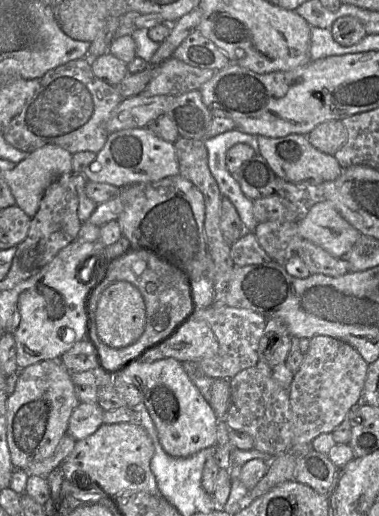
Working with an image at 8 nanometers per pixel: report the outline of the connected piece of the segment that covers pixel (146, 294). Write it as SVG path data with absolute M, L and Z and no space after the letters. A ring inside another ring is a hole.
M129 248L122 256L111 261L100 261L95 266L97 269L101 269L101 275L109 274L109 278L103 284L98 284L95 281L92 286L94 292L90 303L91 322L87 329L86 338L94 344L99 356L100 367L103 369L117 367L127 359L137 355L147 345L167 335L186 318L192 306L191 293L187 286L181 283L178 273L175 273L165 260L150 250ZM105 265L107 265L106 272L104 272ZM118 281L133 284L142 294L146 307L146 324L143 334L136 342L124 348L114 349L105 345L97 335L95 309L101 293Z

